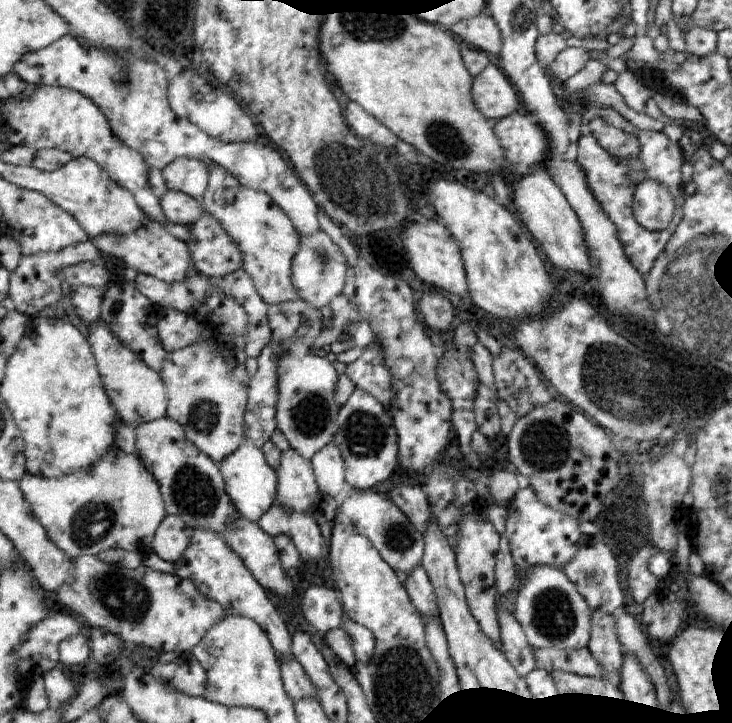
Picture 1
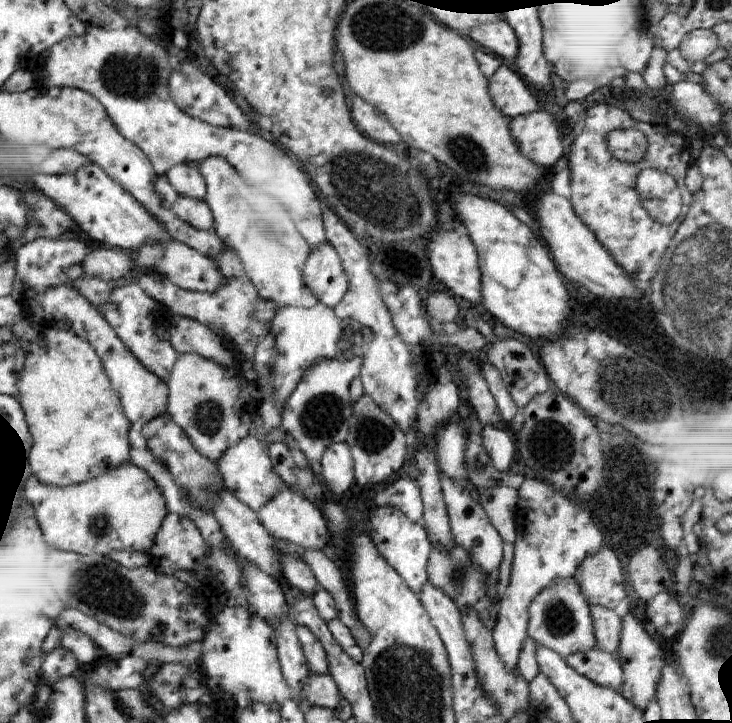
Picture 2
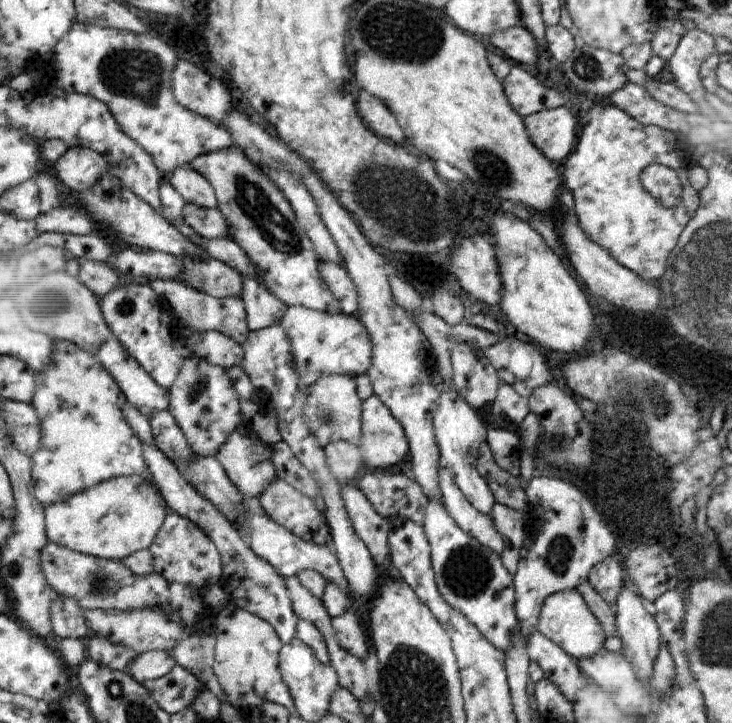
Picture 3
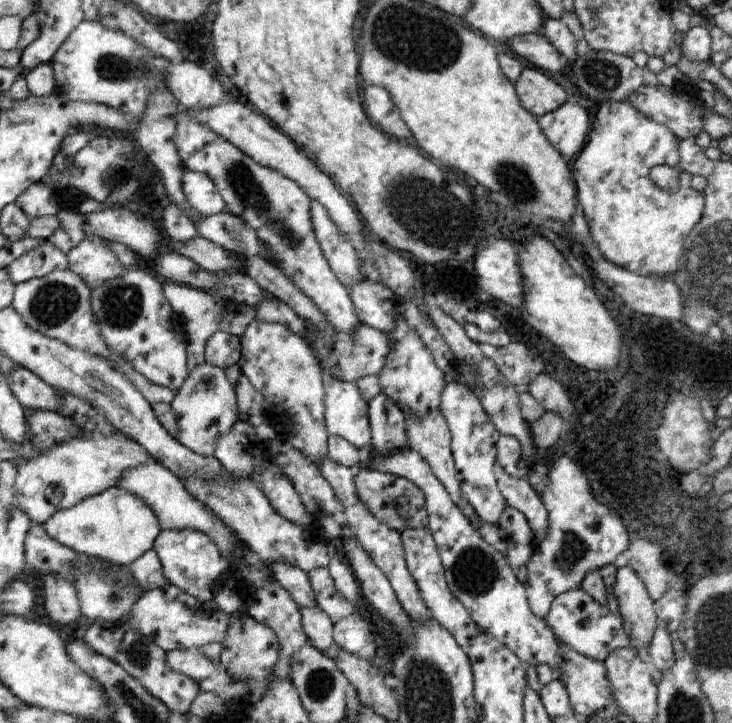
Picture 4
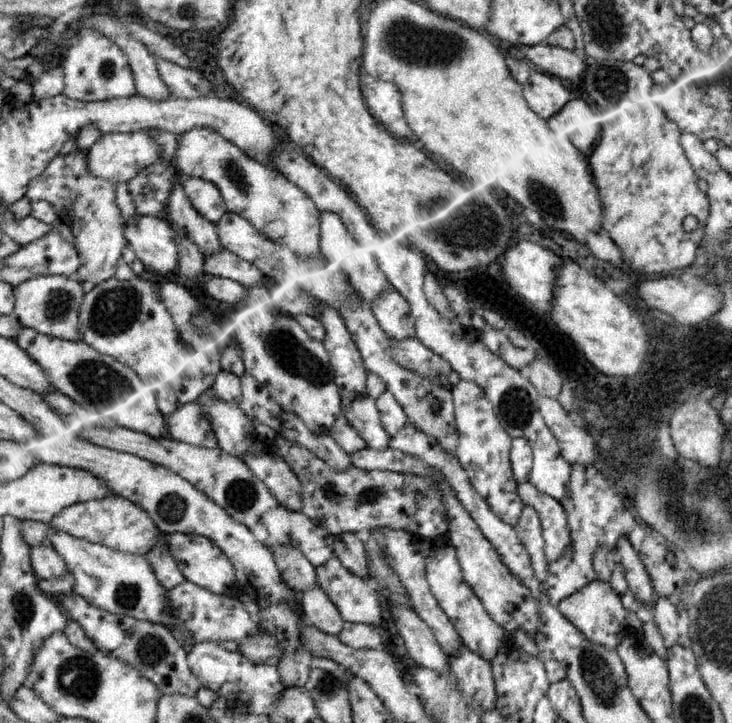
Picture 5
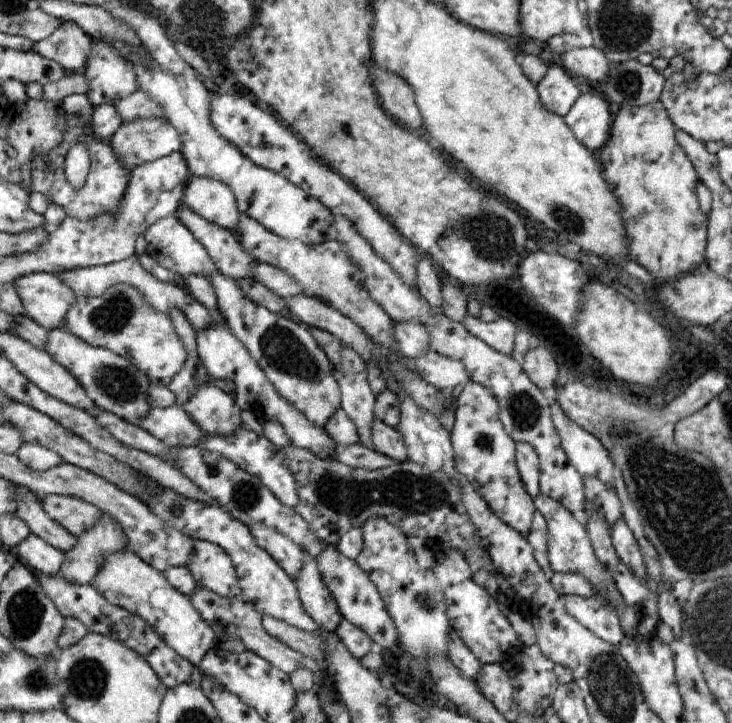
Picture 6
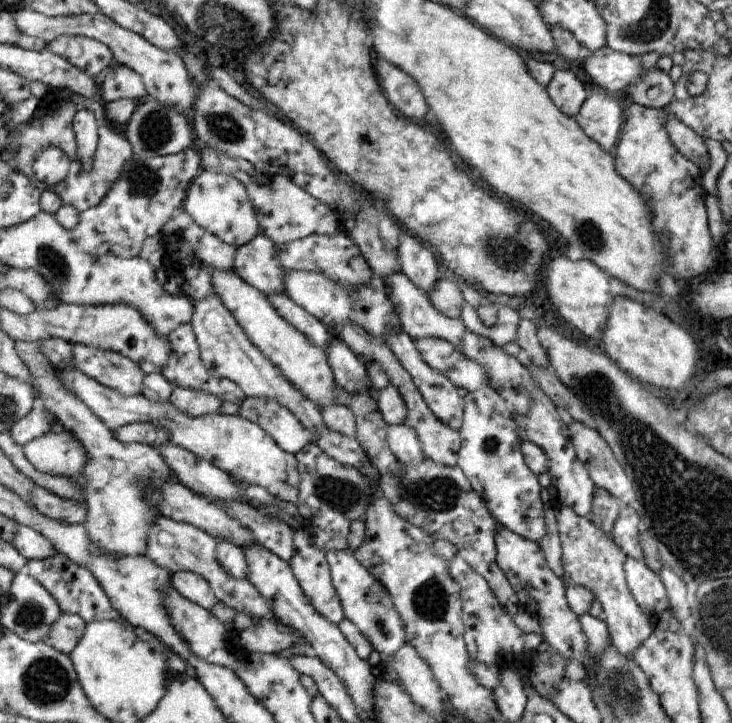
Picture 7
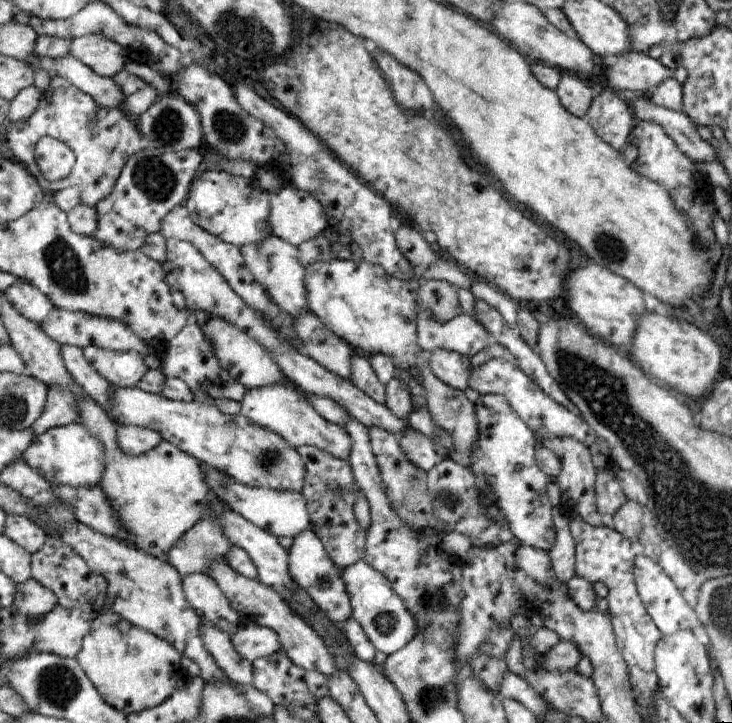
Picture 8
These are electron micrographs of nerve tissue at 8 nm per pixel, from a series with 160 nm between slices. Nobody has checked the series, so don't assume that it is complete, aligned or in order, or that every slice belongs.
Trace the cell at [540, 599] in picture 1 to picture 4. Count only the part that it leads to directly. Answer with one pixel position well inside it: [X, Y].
[589, 628]

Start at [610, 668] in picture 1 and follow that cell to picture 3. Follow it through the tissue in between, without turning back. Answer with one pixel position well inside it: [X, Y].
[601, 609]

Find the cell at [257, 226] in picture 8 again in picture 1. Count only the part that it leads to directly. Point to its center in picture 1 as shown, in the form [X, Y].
[190, 177]

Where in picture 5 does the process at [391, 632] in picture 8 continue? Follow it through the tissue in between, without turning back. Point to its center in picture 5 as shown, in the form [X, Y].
[356, 599]

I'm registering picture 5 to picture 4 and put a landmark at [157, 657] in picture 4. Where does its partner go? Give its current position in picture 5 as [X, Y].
[161, 655]

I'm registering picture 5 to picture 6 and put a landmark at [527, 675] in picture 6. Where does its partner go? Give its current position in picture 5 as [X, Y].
[531, 673]

